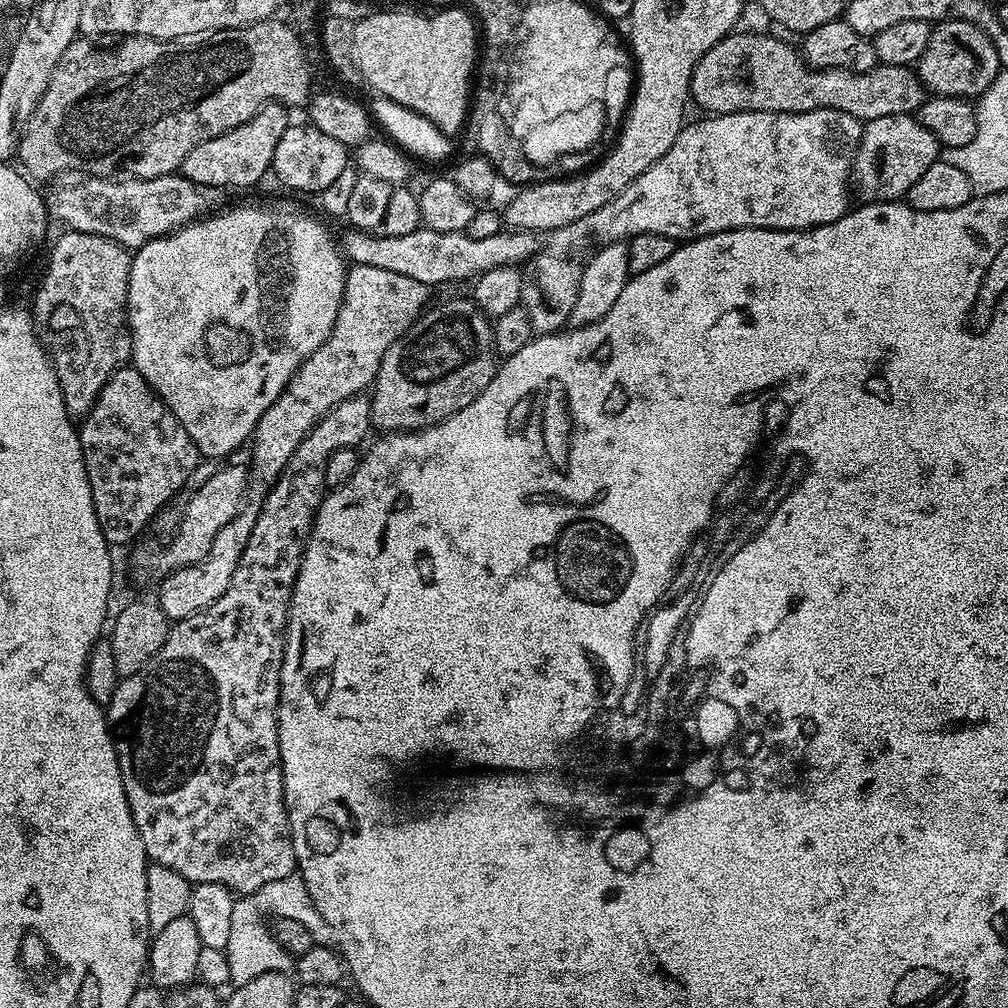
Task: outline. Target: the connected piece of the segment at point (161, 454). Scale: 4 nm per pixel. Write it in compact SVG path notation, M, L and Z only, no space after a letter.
M121 366L110 374L92 409L79 421L78 431L86 478L94 498L94 514L102 534L112 546L130 543L151 522L152 515L184 483L187 485L191 481L194 470L202 463L198 446L194 446L190 434L186 434L178 418L174 418L171 410L144 381L142 374L138 374L138 370L131 366Z

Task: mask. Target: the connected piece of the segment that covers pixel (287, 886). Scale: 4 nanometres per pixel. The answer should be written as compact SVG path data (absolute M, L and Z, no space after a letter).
M293 874L286 878L278 878L278 882L266 882L257 892L241 895L236 900L234 915L230 922L230 942L226 949L228 955L228 976L233 985L250 982L260 974L268 971L287 971L294 964L294 957L279 944L270 924L264 921L264 916L272 918L284 917L309 925L313 920L319 927L327 927L326 918L318 914L310 894L305 888L304 880Z

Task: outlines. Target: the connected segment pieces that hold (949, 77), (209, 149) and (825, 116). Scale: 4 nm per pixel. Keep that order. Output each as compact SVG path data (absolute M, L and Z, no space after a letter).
M942 20L933 27L930 40L918 62L921 84L929 93L938 96L979 98L1002 71L994 42L978 26L961 20Z
M275 102L265 104L250 122L242 122L234 130L222 134L218 138L210 138L210 142L202 142L202 146L194 146L190 154L186 154L183 175L197 182L219 182L228 184L252 184L265 175L269 175L274 150L278 147L278 138L286 134L290 126L289 109Z
M819 108L809 112L731 112L725 116L709 115L708 120L696 120L685 123L681 128L678 138L674 138L674 146L646 170L622 194L618 194L606 206L594 210L594 214L586 214L578 222L574 222L570 227L563 229L562 236L568 240L597 240L597 245L615 244L617 242L628 242L638 234L666 234L666 238L677 242L687 242L697 240L710 234L718 234L726 230L742 230L743 228L781 228L787 232L798 232L805 228L817 228L823 224L834 222L842 218L845 212L849 211L848 188L850 192L850 181L852 178L852 161L856 158L856 150L860 146L860 139L864 133L864 124L850 114L842 114L842 110L830 110L829 108Z

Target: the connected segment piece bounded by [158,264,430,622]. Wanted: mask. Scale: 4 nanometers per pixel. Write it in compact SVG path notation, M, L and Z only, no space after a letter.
M352 264L344 274L344 297L338 310L338 318L322 346L314 350L303 362L299 370L290 378L290 382L282 390L282 394L262 414L258 426L252 431L250 437L250 449L252 448L252 464L250 463L250 487L246 493L247 503L240 509L240 513L214 538L210 550L205 554L203 560L191 564L185 568L165 576L159 581L160 597L158 603L160 609L168 615L169 621L185 620L194 614L198 614L206 606L218 602L222 594L226 594L226 586L230 586L230 578L242 558L242 550L246 550L246 542L250 540L250 534L254 530L256 515L260 512L260 505L263 504L269 488L275 484L276 479L284 473L284 467L290 462L290 454L298 450L298 442L310 434L312 427L321 420L328 411L342 402L346 402L351 396L361 395L365 390L371 389L376 383L378 366L386 354L386 350L400 336L403 336L422 313L429 307L428 292L429 285L422 282L414 282L414 278L406 278L406 274L394 274L394 270L378 270L378 266L362 266Z

